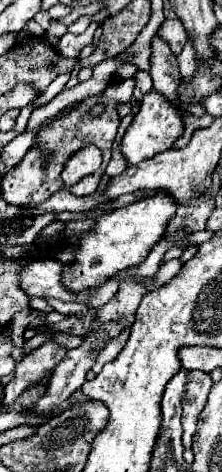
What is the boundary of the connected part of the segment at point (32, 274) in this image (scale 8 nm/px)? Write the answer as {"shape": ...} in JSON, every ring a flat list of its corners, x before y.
{"shape":[[37,258,33,260,27,268,21,268,21,284,19,288,23,288,23,292,29,292,29,296,45,296,45,298,59,298,63,302,83,302,91,290,95,288,89,288,89,290,83,290,83,292,69,292,63,288,63,282,61,282,61,276,63,276,63,268,65,264,63,262,57,262,57,260,49,260,49,258]]}

